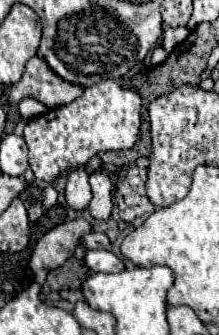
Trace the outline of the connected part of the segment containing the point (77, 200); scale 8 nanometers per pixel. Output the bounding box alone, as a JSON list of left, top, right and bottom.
[64,168,92,210]

